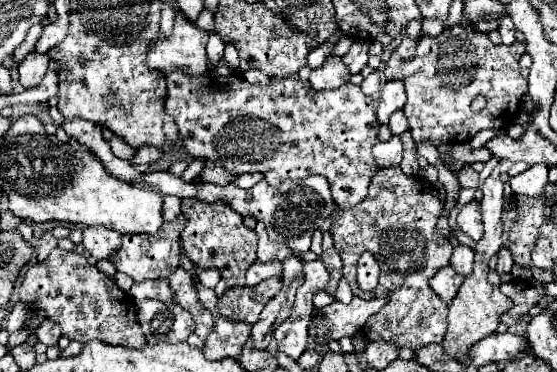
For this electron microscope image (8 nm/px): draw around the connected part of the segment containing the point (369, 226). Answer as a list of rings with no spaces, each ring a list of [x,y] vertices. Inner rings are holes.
[[[392,166],[376,172],[368,196],[358,206],[336,212],[336,222],[330,232],[344,262],[344,278],[356,296],[386,300],[382,310],[376,312],[360,330],[364,340],[394,342],[398,348],[412,350],[432,342],[442,342],[446,334],[448,306],[428,284],[428,280],[448,264],[452,254],[450,240],[434,234],[434,222],[442,208],[444,202],[432,196],[430,182],[406,176],[400,166]],[[364,250],[370,250],[380,264],[380,280],[372,292],[362,292],[356,284],[356,264]]]

